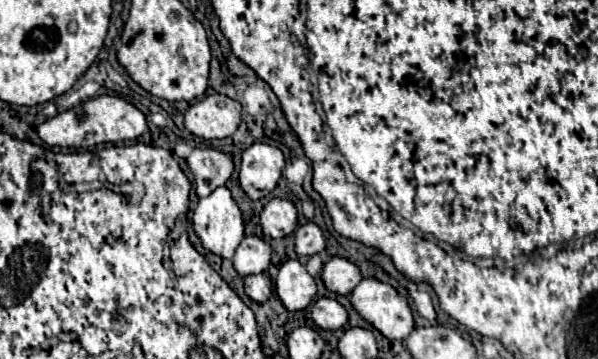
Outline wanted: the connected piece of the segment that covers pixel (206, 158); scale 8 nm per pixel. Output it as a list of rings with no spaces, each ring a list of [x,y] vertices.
[[[194,148],[186,162],[194,174],[196,194],[200,198],[212,194],[218,186],[224,186],[234,172],[232,156],[214,148]]]

